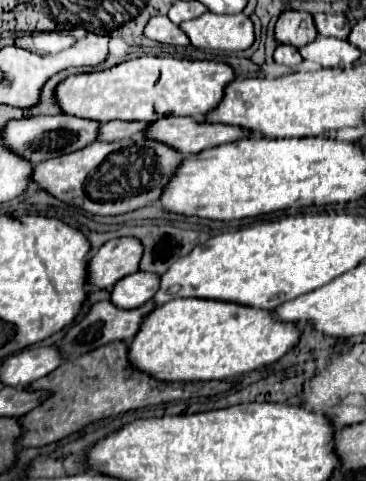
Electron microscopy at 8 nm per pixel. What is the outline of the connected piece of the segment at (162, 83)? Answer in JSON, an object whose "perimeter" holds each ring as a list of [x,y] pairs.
{"perimeter":[[[142,56],[122,62],[104,72],[78,74],[66,78],[58,90],[58,104],[66,114],[110,122],[110,120],[144,120],[156,122],[166,116],[202,118],[216,110],[224,98],[224,88],[236,80],[236,70],[216,60],[180,60]]]}

